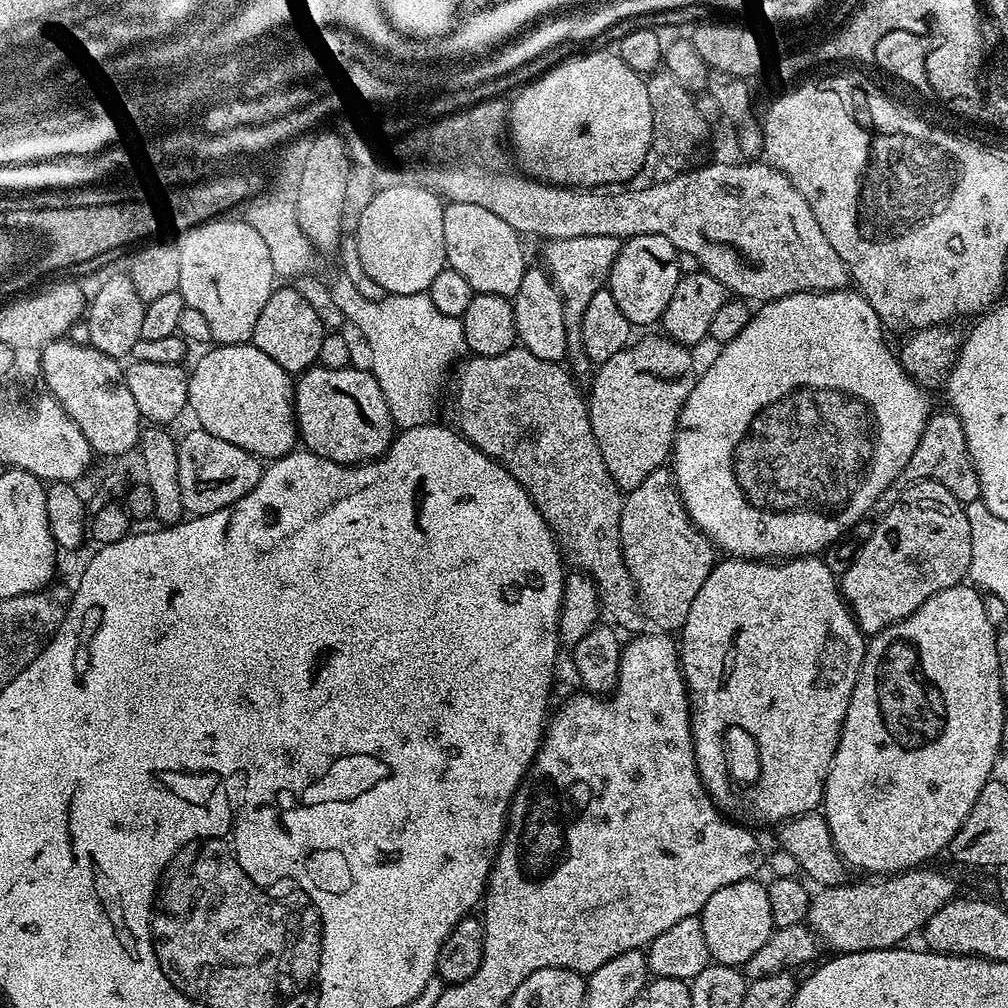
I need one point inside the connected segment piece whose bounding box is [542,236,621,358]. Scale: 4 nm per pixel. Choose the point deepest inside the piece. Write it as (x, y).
(578, 267)

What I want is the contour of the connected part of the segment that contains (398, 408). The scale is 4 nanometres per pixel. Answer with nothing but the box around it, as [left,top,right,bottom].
[350,292,466,430]

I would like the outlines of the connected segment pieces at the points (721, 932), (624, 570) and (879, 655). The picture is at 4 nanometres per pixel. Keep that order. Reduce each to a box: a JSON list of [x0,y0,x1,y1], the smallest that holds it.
[[699,878,774,966],[455,344,646,634],[822,583,1006,874]]

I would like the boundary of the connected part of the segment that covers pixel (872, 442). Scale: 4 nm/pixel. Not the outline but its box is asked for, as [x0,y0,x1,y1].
[674,287,930,561]

